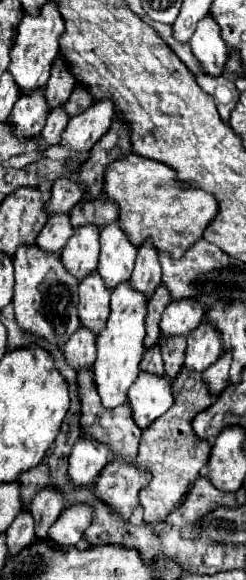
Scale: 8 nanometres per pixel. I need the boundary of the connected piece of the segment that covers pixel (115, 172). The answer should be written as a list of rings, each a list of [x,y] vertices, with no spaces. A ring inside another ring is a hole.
[[[135,153],[125,155],[123,159],[113,161],[105,173],[103,173],[103,193],[107,195],[109,201],[117,203],[119,207],[119,227],[123,233],[129,237],[129,241],[135,247],[141,247],[141,243],[149,241],[157,251],[167,251],[173,259],[181,257],[195,241],[201,239],[203,229],[209,225],[209,221],[217,215],[217,199],[213,195],[207,195],[201,189],[191,189],[183,187],[175,179],[175,171],[159,161],[139,157]]]

